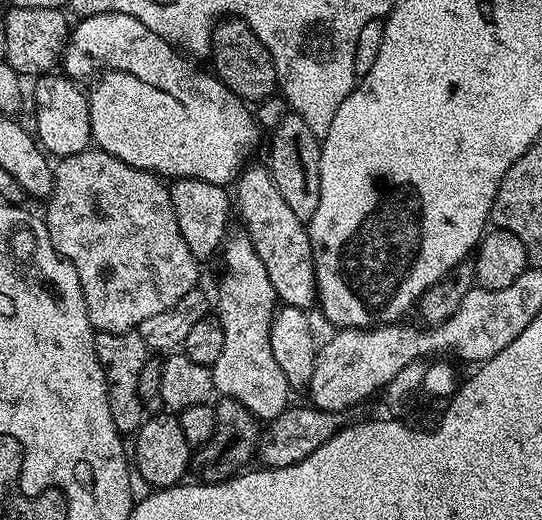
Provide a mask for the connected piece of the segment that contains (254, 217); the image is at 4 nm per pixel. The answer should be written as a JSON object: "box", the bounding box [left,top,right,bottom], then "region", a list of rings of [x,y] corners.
{"box":[234,165,318,311],"region":[[[245,165],[234,183],[235,209],[240,209],[243,229],[254,244],[258,258],[266,264],[266,276],[270,276],[270,282],[274,284],[277,299],[285,306],[297,306],[307,311],[318,302],[316,265],[312,263],[308,227],[294,216],[294,212],[290,212],[286,200],[282,200],[278,188],[272,183],[269,167],[252,165]]]}

